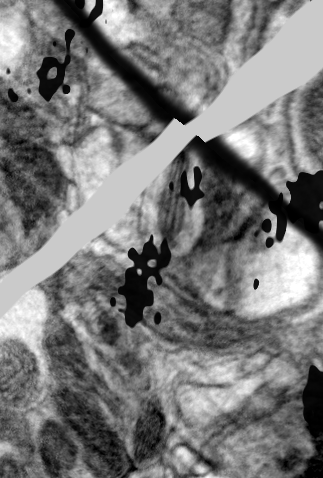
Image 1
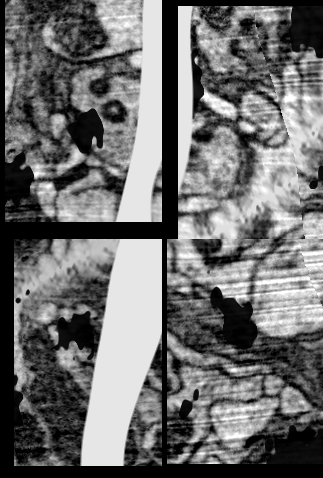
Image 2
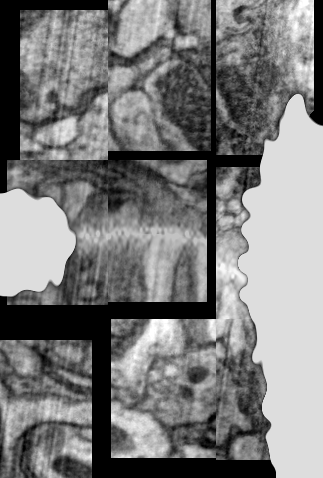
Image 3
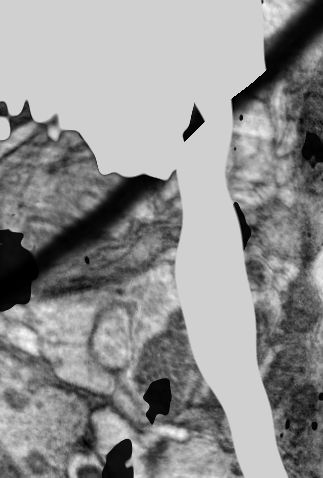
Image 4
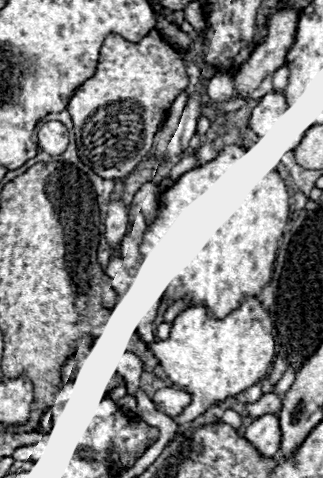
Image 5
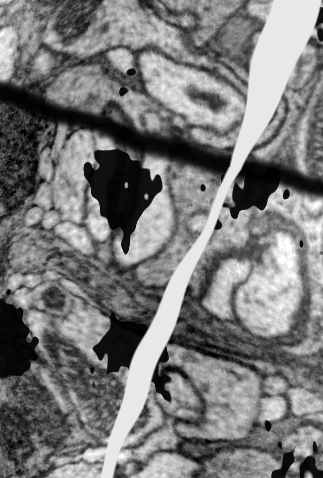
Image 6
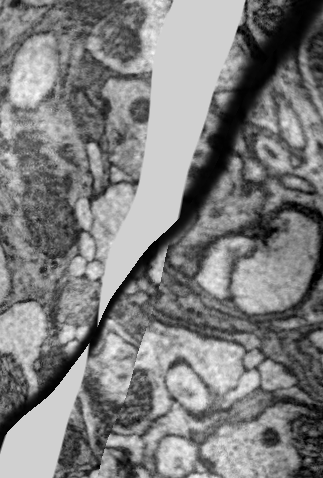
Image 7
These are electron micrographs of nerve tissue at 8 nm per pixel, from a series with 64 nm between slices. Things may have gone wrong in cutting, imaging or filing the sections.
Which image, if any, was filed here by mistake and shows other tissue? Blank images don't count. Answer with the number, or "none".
5

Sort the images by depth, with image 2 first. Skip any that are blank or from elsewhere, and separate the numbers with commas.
2, 1, 7, 6, 4, 3

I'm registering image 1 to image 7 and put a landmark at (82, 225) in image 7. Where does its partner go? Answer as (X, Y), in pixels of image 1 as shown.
(60, 171)

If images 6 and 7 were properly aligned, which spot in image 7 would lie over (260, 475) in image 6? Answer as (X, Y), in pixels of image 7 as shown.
(241, 446)

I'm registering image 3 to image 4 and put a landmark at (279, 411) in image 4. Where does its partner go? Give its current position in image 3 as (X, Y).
(240, 62)

